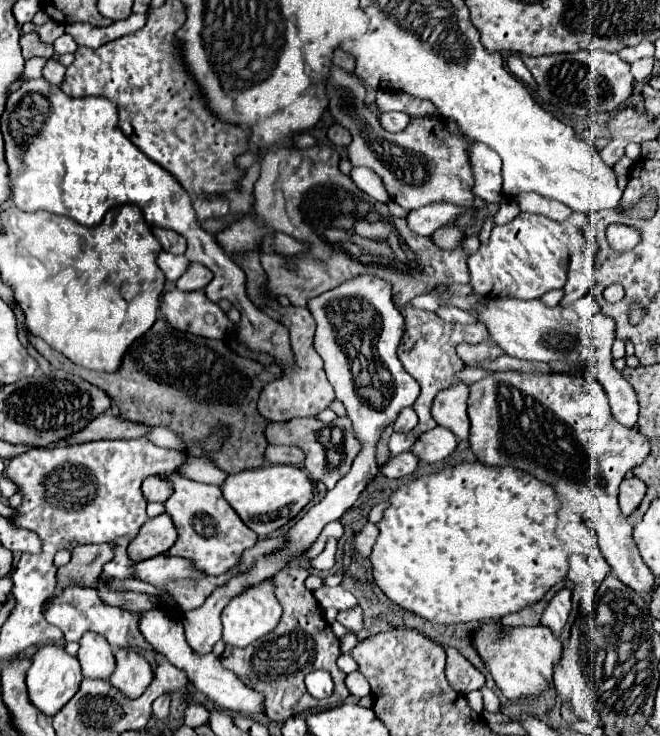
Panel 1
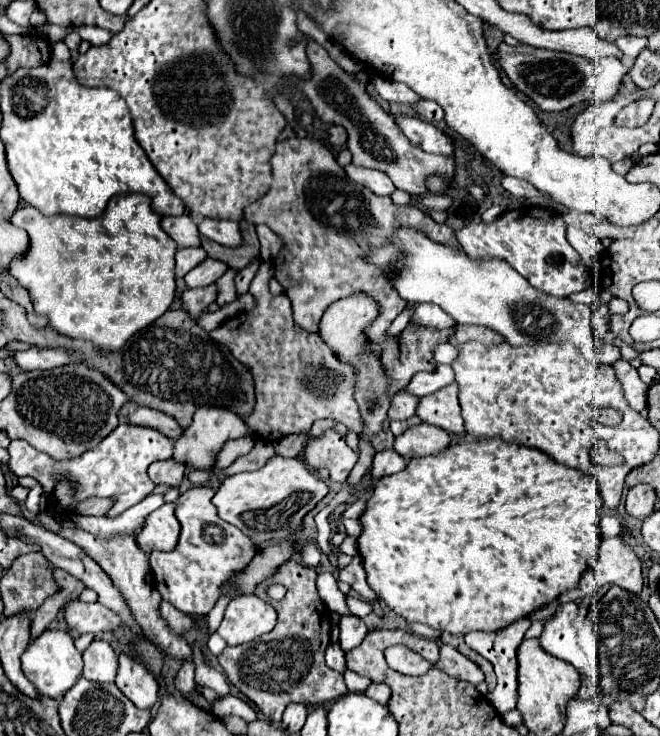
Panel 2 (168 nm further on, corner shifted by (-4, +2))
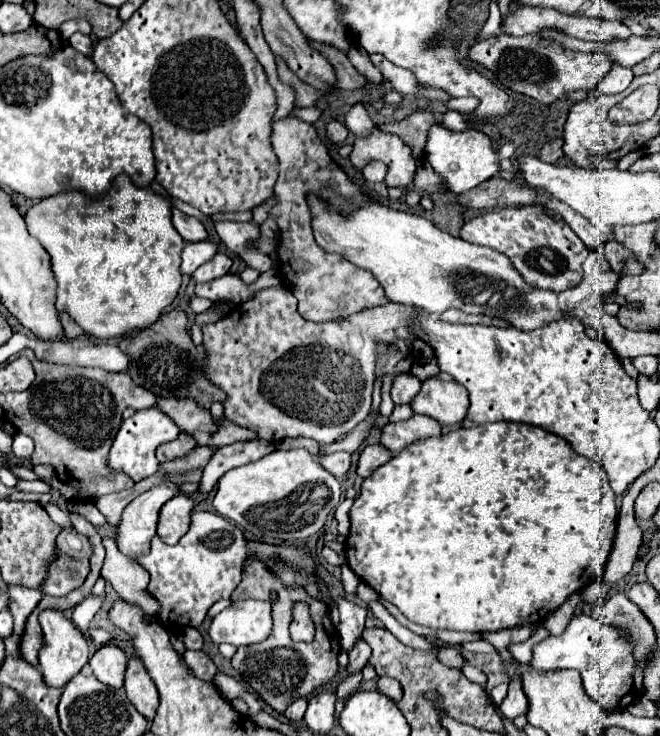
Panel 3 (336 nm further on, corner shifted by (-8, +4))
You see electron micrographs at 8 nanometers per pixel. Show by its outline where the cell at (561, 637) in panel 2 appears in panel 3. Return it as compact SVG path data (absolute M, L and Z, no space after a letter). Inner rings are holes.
M573 616L563 634L549 636L533 648L531 666L539 670L575 668L581 672L585 694L601 708L627 708L643 694L641 668L631 656L631 644L621 630L613 626L599 626L591 616Z

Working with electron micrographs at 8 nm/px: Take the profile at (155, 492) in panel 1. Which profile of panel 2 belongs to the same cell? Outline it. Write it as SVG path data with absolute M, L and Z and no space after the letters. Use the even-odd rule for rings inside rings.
M167 458L161 462L153 462L149 466L149 476L155 484L171 484L171 486L179 486L183 476L185 476L185 464Z

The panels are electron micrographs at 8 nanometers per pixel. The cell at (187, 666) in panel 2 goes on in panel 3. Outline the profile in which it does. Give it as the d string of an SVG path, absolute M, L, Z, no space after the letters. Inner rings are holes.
M237 600L217 614L209 628L215 646L227 642L233 646L249 646L261 642L271 632L271 604L261 600Z

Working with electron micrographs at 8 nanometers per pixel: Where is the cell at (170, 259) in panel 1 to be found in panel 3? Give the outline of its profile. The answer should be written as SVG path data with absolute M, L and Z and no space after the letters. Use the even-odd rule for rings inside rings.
M211 240L203 242L193 242L185 244L183 248L183 262L181 262L181 272L185 276L191 276L203 262L211 260L211 256L217 252L217 246Z

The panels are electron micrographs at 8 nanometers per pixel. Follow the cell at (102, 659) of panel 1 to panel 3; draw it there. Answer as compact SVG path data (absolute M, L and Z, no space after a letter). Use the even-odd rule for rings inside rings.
M103 644L93 658L89 660L91 670L97 680L111 688L121 688L123 686L123 674L127 666L127 656L123 656L123 650L113 644Z

